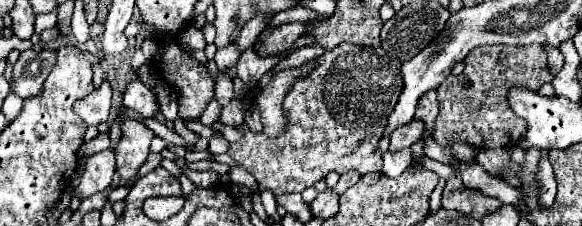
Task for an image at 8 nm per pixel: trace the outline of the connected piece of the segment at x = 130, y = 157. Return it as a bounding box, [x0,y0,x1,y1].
[116,120,154,182]

